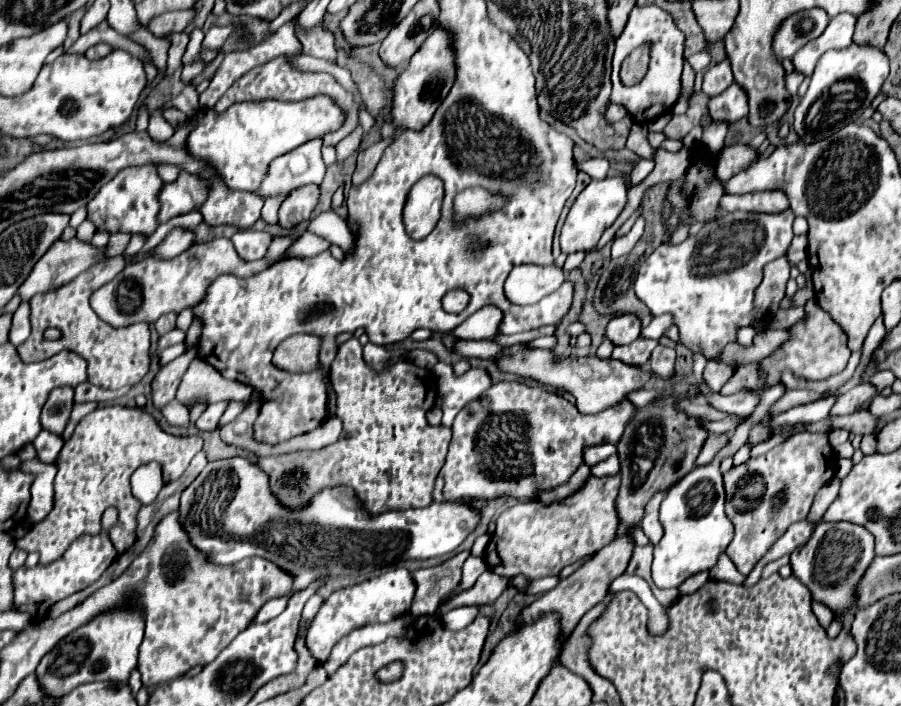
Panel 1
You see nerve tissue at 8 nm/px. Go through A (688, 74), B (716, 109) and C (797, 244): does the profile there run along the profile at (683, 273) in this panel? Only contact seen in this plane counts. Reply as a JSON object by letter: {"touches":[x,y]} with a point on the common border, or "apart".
{"A":"apart","B":"apart","C":{"touches":[789,245]}}

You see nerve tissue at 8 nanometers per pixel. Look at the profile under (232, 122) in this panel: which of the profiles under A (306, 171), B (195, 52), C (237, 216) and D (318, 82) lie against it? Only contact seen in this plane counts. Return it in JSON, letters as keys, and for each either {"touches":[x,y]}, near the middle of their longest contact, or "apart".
{"A":{"touches":[282,155]},"B":"apart","C":{"touches":[236,190]},"D":{"touches":[294,100]}}

